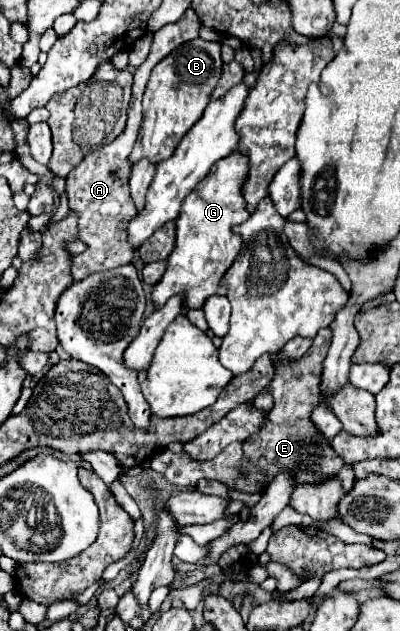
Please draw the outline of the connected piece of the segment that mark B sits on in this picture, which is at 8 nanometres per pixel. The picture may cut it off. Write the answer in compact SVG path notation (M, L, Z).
M193 39L183 43L171 55L167 55L151 73L143 95L143 123L137 143L131 151L131 161L147 157L153 163L171 157L181 137L201 119L213 89L221 75L221 45L215 41Z

